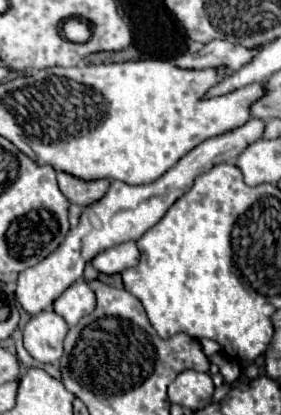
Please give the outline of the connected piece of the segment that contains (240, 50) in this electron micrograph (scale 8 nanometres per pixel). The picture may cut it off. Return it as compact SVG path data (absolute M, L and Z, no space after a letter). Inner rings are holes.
M214 39L206 43L198 53L184 53L176 59L178 67L184 69L206 69L206 67L226 67L226 71L238 71L238 67L244 67L254 59L254 55L262 47L238 47L236 43L230 43L226 39Z

